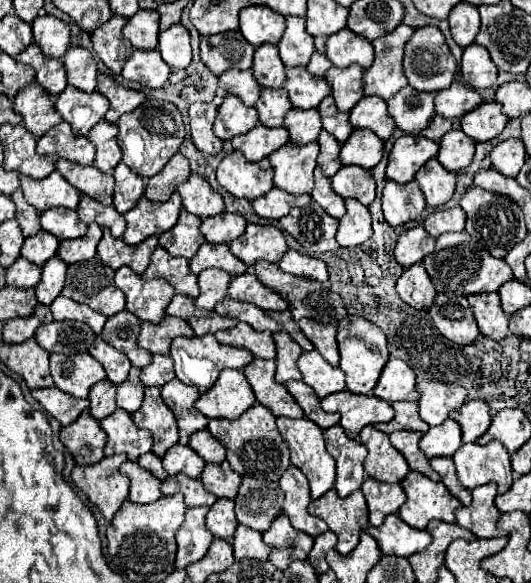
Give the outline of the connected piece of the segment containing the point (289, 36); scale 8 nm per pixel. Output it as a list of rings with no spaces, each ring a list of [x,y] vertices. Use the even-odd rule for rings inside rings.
[[[287,18],[287,28],[277,48],[285,66],[307,66],[315,48],[313,36],[305,30],[305,18]]]

